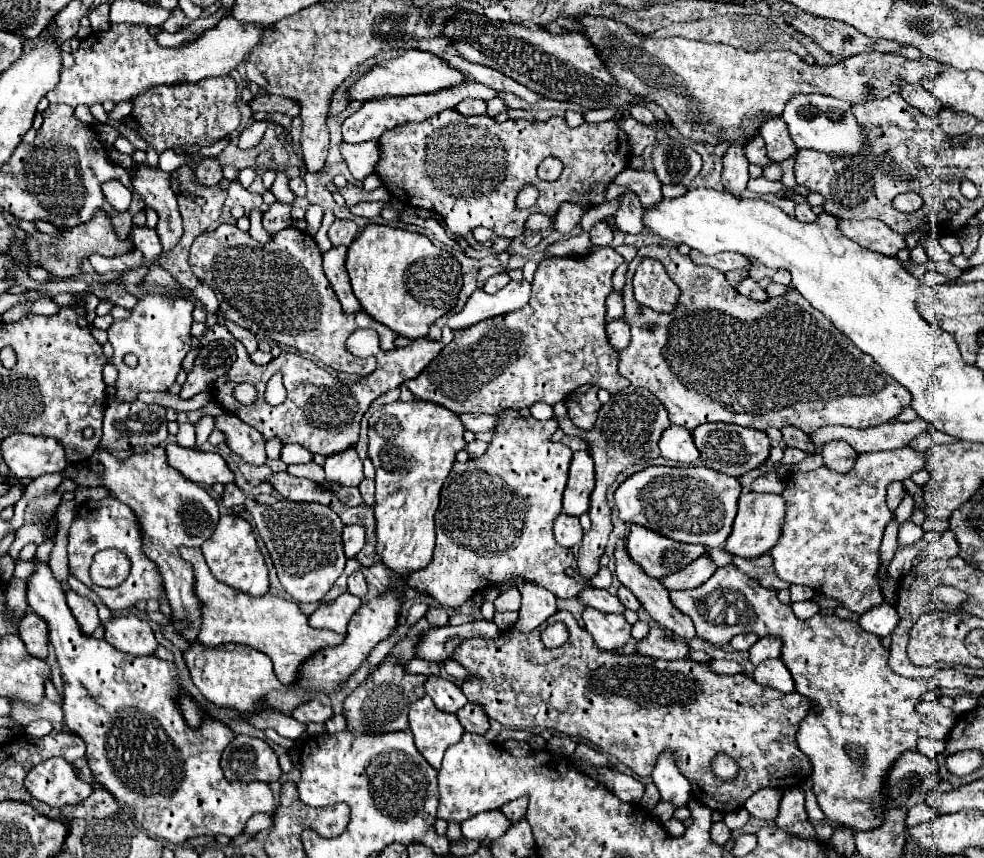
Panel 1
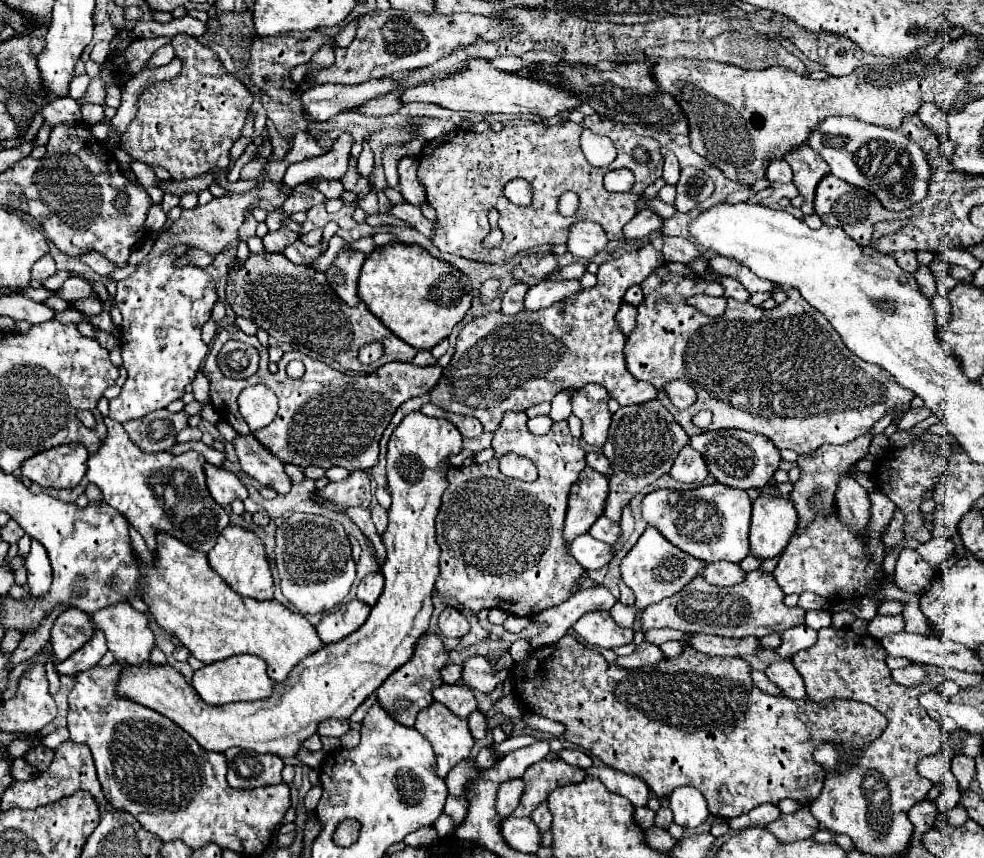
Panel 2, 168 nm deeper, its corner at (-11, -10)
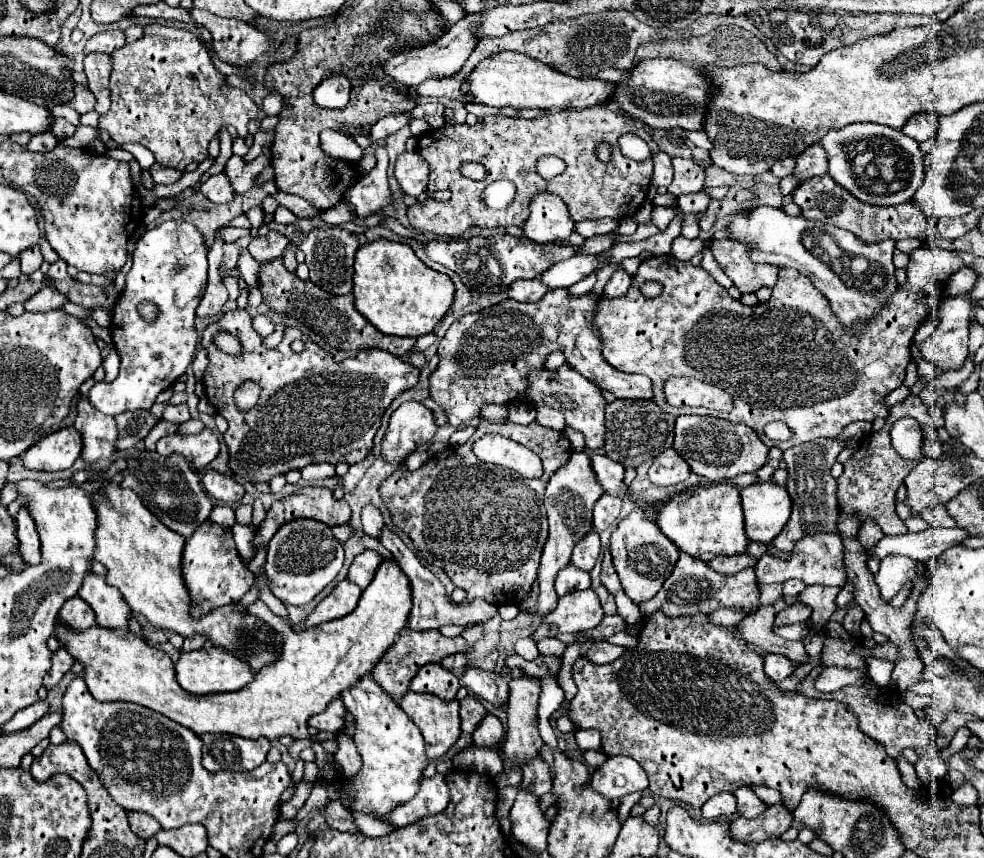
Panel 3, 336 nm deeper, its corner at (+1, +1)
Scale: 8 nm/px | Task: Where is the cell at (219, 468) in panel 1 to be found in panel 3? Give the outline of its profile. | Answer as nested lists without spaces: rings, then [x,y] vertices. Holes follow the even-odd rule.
[[[209,470],[203,476],[203,486],[213,498],[217,498],[223,504],[239,504],[243,494],[245,494],[243,486],[237,480],[233,480],[231,476],[217,474],[213,470]]]

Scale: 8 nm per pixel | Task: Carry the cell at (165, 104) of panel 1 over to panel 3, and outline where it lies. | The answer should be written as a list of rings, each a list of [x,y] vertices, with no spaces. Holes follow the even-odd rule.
[[[147,24],[143,38],[133,44],[125,44],[109,56],[113,60],[109,78],[111,108],[105,116],[101,116],[99,128],[107,130],[119,146],[135,142],[149,148],[161,166],[185,170],[185,166],[191,162],[203,162],[207,158],[209,142],[215,138],[219,128],[229,124],[235,126],[239,136],[245,140],[249,134],[249,120],[257,118],[259,114],[259,108],[253,104],[253,100],[243,90],[231,88],[215,70],[205,44],[189,30],[173,28],[167,24]]]

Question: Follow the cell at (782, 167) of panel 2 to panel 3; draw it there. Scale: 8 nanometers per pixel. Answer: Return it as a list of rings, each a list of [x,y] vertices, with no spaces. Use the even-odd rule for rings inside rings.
[[[795,158],[779,160],[779,162],[775,162],[775,164],[773,164],[773,168],[771,168],[773,176],[777,176],[777,178],[785,178],[785,176],[793,174],[793,170],[795,170]]]

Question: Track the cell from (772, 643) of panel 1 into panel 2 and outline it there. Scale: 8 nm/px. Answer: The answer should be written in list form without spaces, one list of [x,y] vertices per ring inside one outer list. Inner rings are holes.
[[[807,625],[791,627],[791,629],[783,631],[781,645],[775,649],[775,653],[783,659],[791,659],[797,651],[811,647],[815,641],[817,641],[817,631],[809,629]]]

